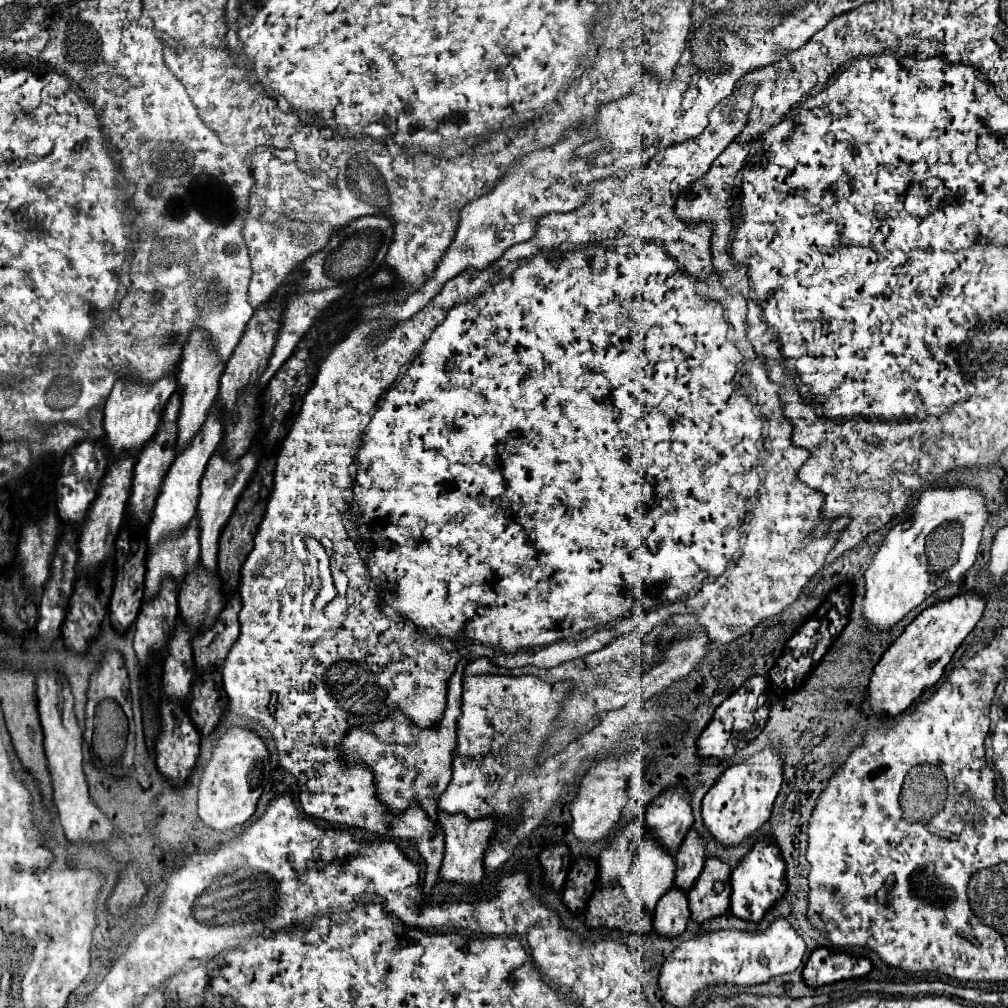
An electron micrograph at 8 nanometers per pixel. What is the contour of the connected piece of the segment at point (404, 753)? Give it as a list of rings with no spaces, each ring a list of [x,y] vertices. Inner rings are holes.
[[[461,660],[449,680],[447,708],[437,728],[419,728],[397,710],[385,722],[353,728],[345,736],[345,742],[339,746],[339,750],[349,762],[363,760],[373,770],[377,778],[377,796],[389,806],[389,812],[399,814],[413,800],[417,800],[429,814],[429,818],[437,822],[437,800],[445,792],[453,772],[451,762],[453,750],[457,746],[457,720],[461,716],[461,682],[465,666],[467,660]]]

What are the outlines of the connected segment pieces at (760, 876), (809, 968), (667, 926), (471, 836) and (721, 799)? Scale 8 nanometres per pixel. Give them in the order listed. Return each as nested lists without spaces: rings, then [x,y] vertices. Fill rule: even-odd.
[[[757,840],[753,848],[743,856],[741,864],[731,874],[731,912],[737,918],[759,922],[763,914],[783,896],[785,892],[785,862],[781,860],[781,852],[777,852],[777,844],[769,844],[769,840]]]
[[[817,948],[811,952],[811,956],[805,964],[803,980],[811,988],[839,982],[839,980],[849,980],[849,978],[853,978],[855,962],[857,960],[845,952]]]
[[[673,886],[661,896],[653,912],[655,932],[661,936],[679,936],[689,922],[689,904],[687,892],[681,892]]]
[[[439,812],[439,824],[445,830],[445,858],[441,864],[441,880],[477,884],[485,876],[483,858],[485,850],[489,848],[489,840],[493,840],[493,832],[497,832],[497,820],[491,816],[469,820],[465,814]]]
[[[763,748],[743,762],[729,766],[705,794],[703,822],[721,844],[735,846],[769,820],[773,802],[783,782],[783,758],[785,756],[779,750]]]

